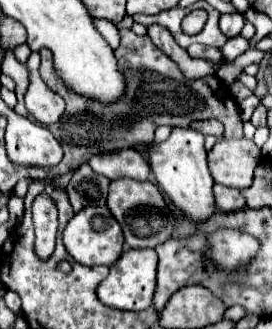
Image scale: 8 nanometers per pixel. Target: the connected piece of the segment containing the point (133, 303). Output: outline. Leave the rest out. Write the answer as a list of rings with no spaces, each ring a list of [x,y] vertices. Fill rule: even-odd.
[[[128,249],[110,267],[110,275],[98,287],[98,299],[114,309],[144,311],[152,305],[152,295],[156,289],[156,265],[158,255],[154,249]]]

